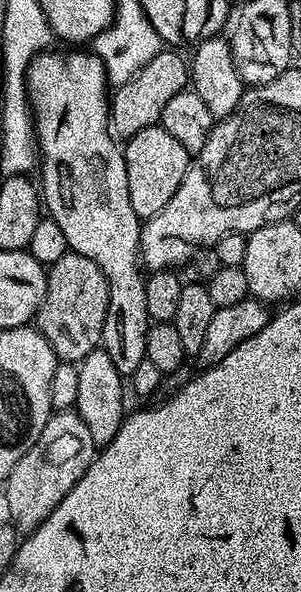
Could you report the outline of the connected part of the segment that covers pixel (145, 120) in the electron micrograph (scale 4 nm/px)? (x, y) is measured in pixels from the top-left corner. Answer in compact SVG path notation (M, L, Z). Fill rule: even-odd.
M164 49L149 61L129 81L114 88L110 96L111 118L109 126L120 140L132 139L141 129L149 129L159 123L161 113L165 113L165 105L177 93L181 93L189 83L189 63L186 58L175 52L175 49Z

